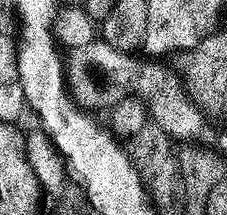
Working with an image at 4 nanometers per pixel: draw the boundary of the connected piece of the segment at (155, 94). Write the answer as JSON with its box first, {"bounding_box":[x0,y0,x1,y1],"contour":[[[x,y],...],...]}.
{"bounding_box":[66,39,204,140],"contour":[[[93,39],[90,43],[73,46],[66,56],[68,91],[78,108],[109,111],[122,101],[139,100],[147,108],[149,119],[174,138],[192,140],[202,126],[204,114],[191,100],[177,73],[164,68],[161,61],[122,51],[108,40]]]}

